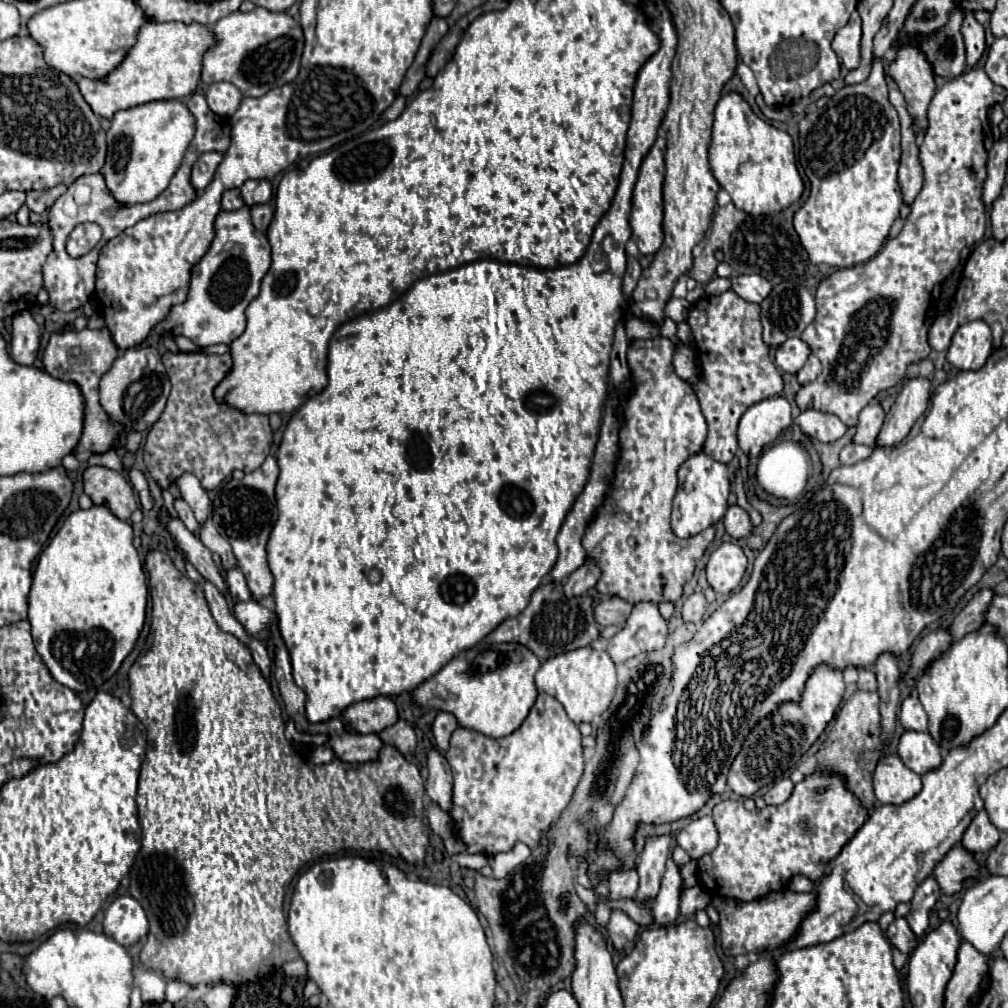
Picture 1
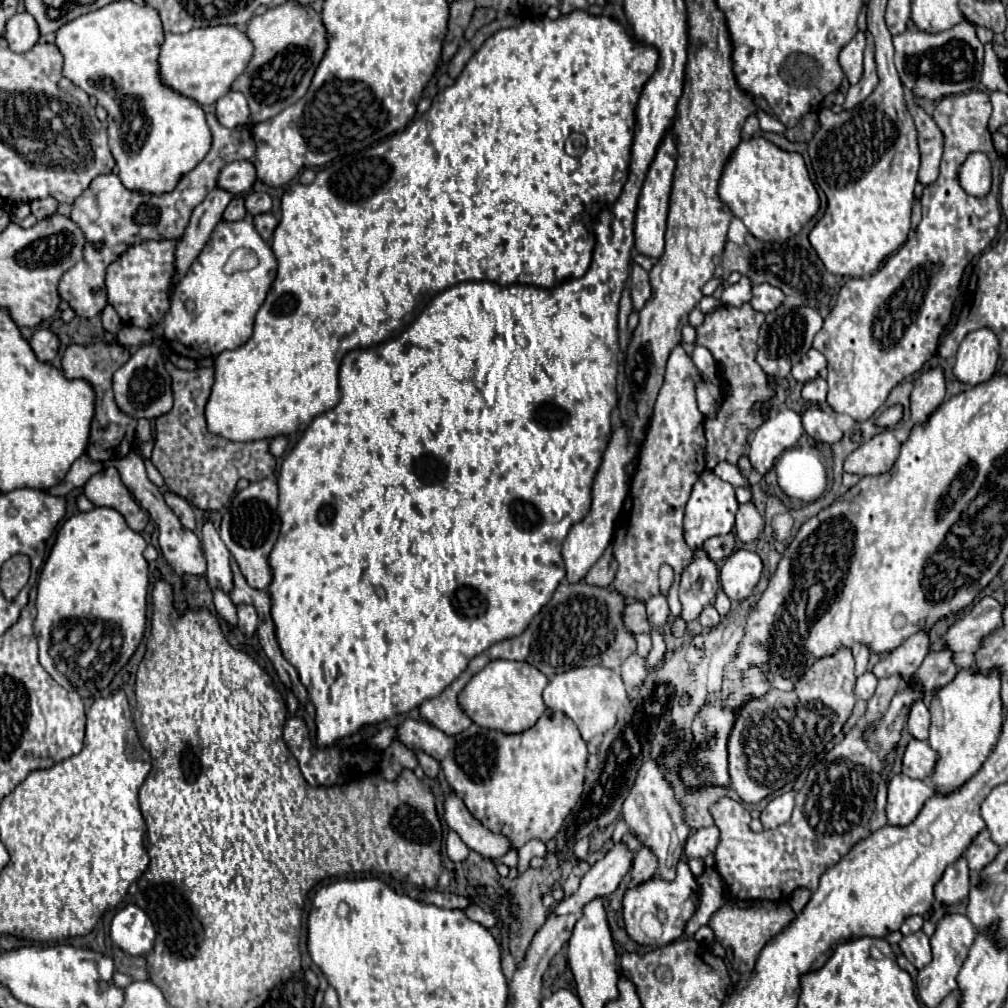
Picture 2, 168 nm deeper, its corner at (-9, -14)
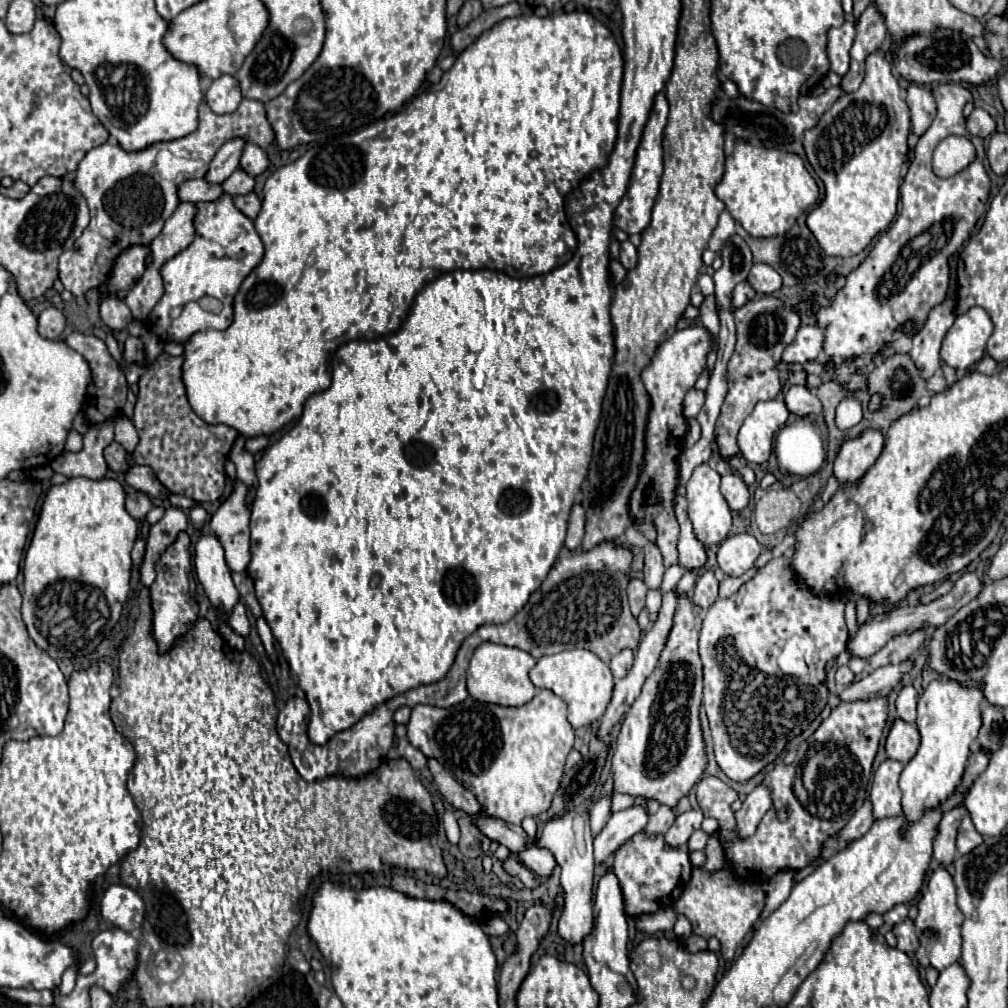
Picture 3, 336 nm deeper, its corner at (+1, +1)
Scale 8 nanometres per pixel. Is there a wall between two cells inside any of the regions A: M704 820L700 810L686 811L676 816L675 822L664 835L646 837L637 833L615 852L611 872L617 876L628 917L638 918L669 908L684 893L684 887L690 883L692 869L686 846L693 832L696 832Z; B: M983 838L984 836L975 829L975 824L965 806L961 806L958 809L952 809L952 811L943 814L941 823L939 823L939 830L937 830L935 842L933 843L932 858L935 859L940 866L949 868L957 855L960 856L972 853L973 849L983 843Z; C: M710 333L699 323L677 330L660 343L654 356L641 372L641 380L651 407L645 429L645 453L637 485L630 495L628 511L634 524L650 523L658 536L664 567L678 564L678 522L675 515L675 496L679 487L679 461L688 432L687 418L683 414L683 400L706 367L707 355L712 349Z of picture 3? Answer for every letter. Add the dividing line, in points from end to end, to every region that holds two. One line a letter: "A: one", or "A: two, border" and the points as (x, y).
A: two, border (663, 835), (664, 840), (668, 844), (685, 848)
B: two, border (967, 814), (961, 819), (958, 826), (955, 838), (957, 854)
C: one

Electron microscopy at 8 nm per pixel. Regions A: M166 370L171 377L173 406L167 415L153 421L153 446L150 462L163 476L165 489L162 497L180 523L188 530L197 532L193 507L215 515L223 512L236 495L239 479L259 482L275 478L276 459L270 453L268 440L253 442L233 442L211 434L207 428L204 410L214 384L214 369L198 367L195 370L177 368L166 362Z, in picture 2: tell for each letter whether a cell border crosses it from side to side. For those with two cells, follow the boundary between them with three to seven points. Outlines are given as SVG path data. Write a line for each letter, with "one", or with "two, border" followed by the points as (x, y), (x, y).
A: two, border (165, 489), (184, 497), (192, 507)

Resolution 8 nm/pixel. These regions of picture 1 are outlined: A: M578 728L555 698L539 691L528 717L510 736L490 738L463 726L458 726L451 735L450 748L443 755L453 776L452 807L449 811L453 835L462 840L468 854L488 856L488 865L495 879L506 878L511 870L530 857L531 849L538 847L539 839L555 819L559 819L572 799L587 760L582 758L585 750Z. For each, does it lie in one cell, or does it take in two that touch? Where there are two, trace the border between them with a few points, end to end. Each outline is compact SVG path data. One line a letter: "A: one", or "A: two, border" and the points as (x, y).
A: two, border (531, 848), (522, 841), (518, 841), (508, 851), (494, 853), (489, 859)

